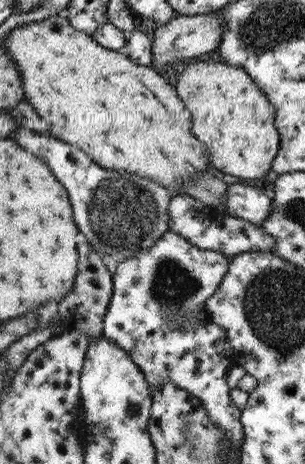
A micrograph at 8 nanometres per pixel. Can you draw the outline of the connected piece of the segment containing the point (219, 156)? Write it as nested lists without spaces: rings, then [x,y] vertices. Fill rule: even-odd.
[[[210,59],[187,62],[179,71],[174,88],[179,100],[191,112],[191,132],[205,144],[211,154],[211,164],[219,172],[253,180],[271,170],[271,161],[279,148],[274,108],[253,85],[245,69]]]

